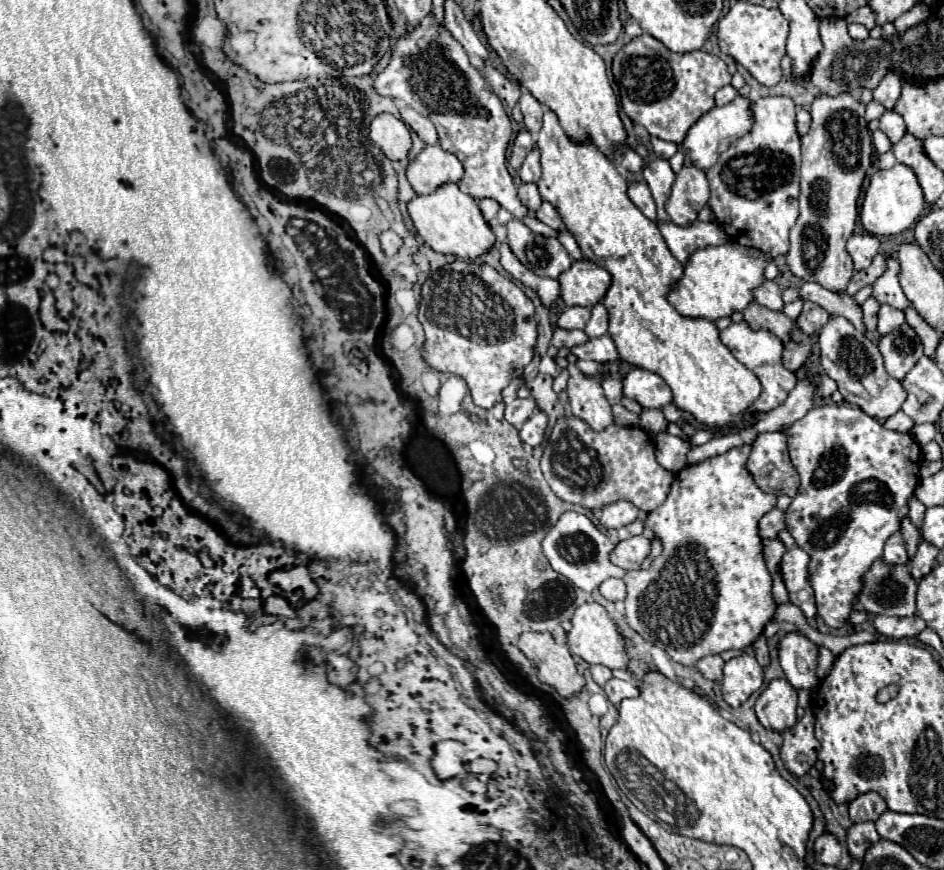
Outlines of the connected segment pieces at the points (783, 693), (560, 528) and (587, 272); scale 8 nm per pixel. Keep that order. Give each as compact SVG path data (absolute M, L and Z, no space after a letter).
M786 678L772 680L756 700L756 716L764 728L784 732L796 724L796 688Z
M564 512L542 540L544 556L552 568L586 592L594 592L608 578L622 578L626 574L622 568L616 568L610 562L610 552L614 546L616 544L606 534L602 534L588 516L580 512Z
M576 260L560 274L558 282L562 286L562 300L566 306L592 308L604 300L604 292L608 292L612 276L590 260Z

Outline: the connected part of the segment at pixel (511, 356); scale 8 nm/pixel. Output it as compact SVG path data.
M456 260L432 272L432 276L422 286L418 320L422 322L426 332L424 360L438 372L462 376L472 392L474 404L480 408L492 408L496 402L500 402L502 390L510 384L510 380L522 376L524 366L534 356L536 346L534 304L512 280L500 276L492 266L484 262Z

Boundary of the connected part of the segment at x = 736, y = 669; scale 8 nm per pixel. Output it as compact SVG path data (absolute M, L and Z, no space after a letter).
M754 656L732 658L724 666L722 696L732 706L742 706L762 686L762 668Z

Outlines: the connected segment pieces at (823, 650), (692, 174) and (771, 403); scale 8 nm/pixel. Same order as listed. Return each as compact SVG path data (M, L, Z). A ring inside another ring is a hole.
M818 646L818 668L816 668L816 674L818 674L820 680L824 680L824 676L828 676L828 672L832 670L834 660L836 660L836 656L826 646Z
M682 166L676 174L676 184L672 186L666 210L674 224L688 226L698 220L696 206L706 206L710 196L708 180L704 170L696 166Z
M740 322L740 324L732 324L726 330L722 330L720 340L734 354L734 358L738 362L742 362L746 368L750 368L758 376L758 380L762 384L762 394L754 402L750 412L768 412L768 410L780 406L788 398L788 394L792 392L792 388L796 386L798 380L796 380L794 372L790 372L782 366L782 342L774 334L764 332L764 330L754 332L748 328L746 322Z

